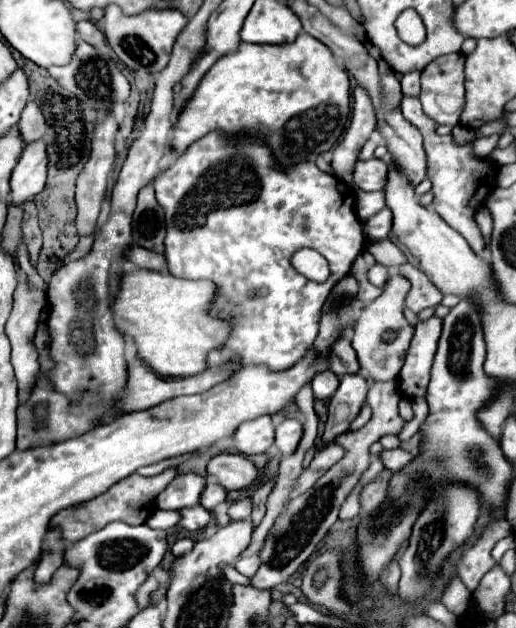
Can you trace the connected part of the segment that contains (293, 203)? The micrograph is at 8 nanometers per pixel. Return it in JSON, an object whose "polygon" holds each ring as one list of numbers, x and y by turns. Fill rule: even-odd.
{"polygon":[[219,130,193,142,171,168,155,178,153,186,159,204,165,208,165,258,169,272,177,278,205,278,215,282,221,298,217,298,211,314,231,318,235,324,227,344,209,354,209,366,219,366,231,358,239,360,243,366,267,364,271,370,285,370,297,364,319,334,321,310,333,286,349,274,353,260,363,250,363,232,355,214,353,188,343,184,343,180,337,180,333,174,319,170,311,160,281,168,267,142,255,134,229,138],[223,200,251,202,227,208,215,206,223,204],[301,248,313,248,327,258,331,268,327,282,311,282,291,266,291,256]]}

